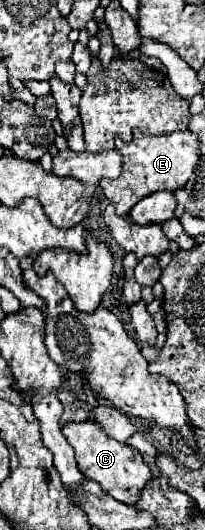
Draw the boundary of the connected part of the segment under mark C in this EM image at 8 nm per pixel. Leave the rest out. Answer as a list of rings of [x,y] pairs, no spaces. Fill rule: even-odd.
[[[89,419],[83,423],[69,423],[63,427],[63,435],[67,437],[69,445],[75,449],[75,459],[79,465],[79,471],[87,477],[97,481],[105,493],[115,497],[117,501],[125,505],[135,505],[141,497],[141,491],[151,481],[151,471],[143,463],[141,453],[135,447],[129,447],[125,443],[119,443],[117,439],[109,437],[101,423]]]

